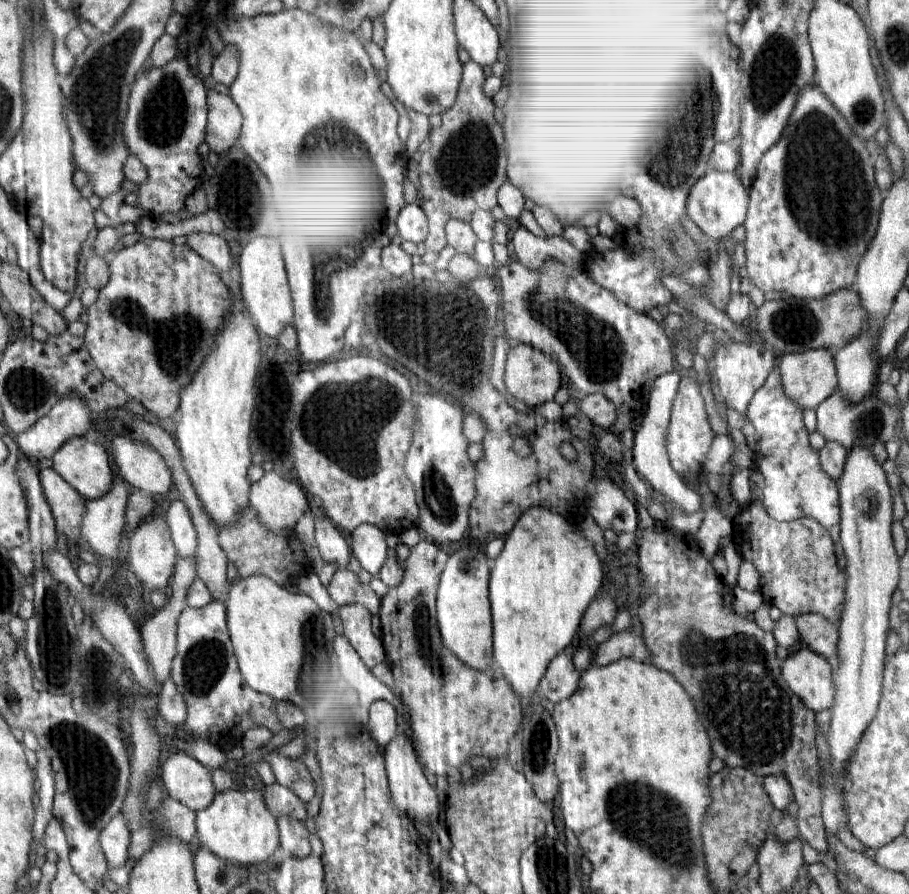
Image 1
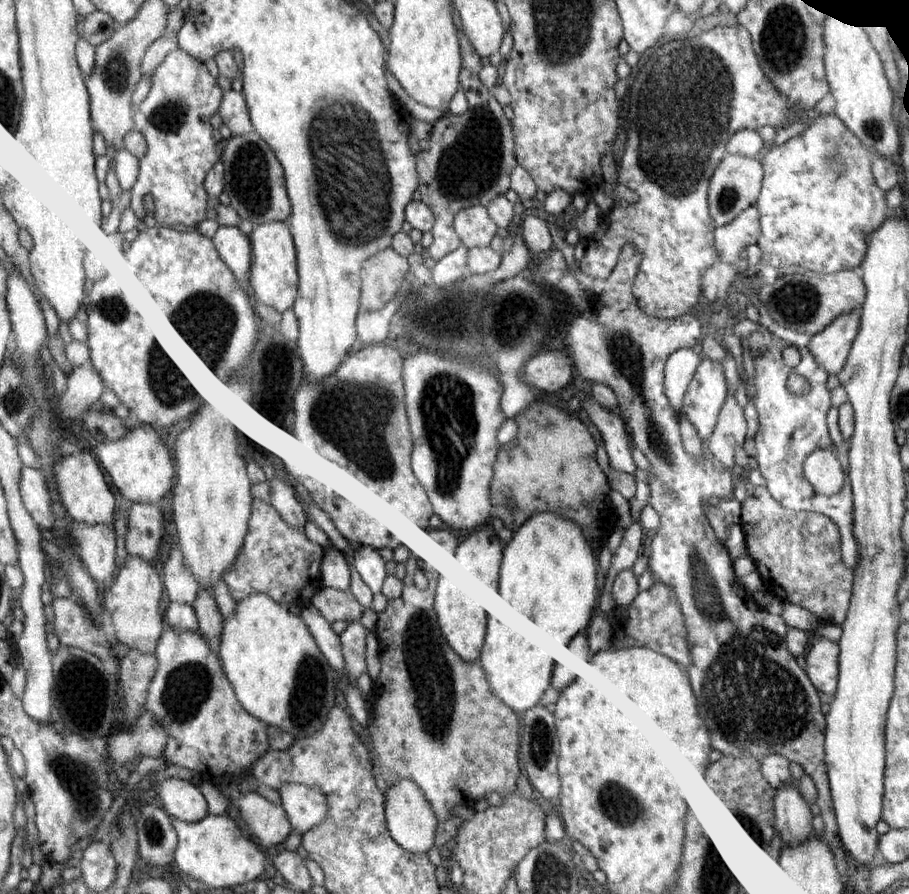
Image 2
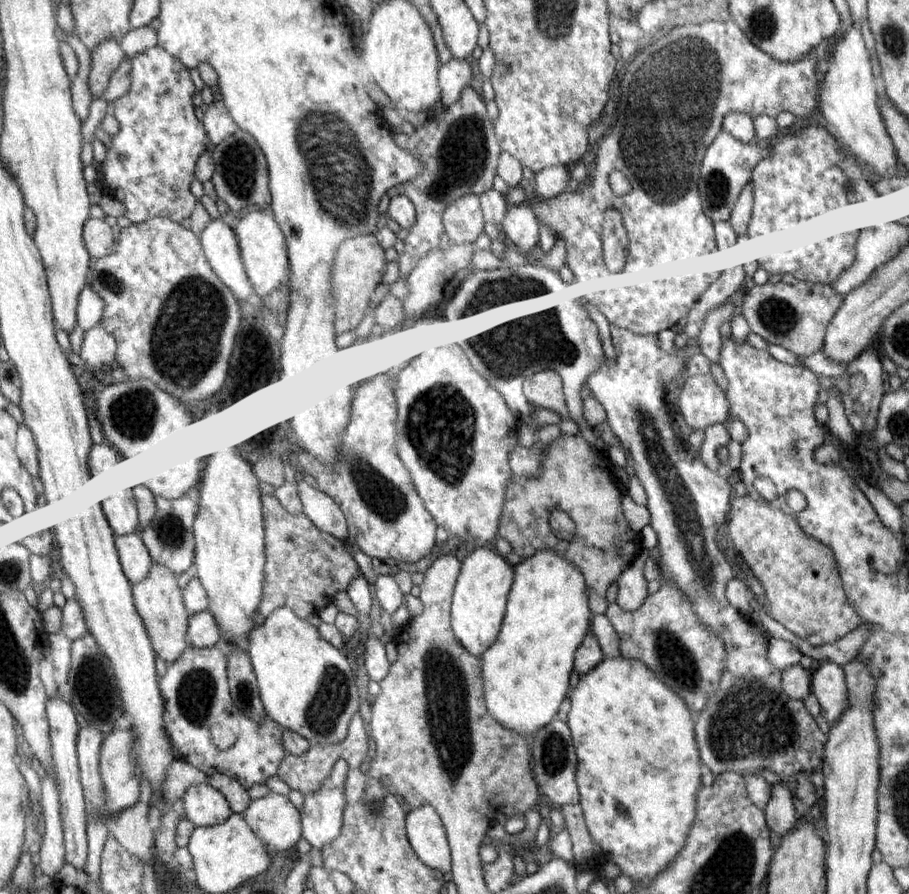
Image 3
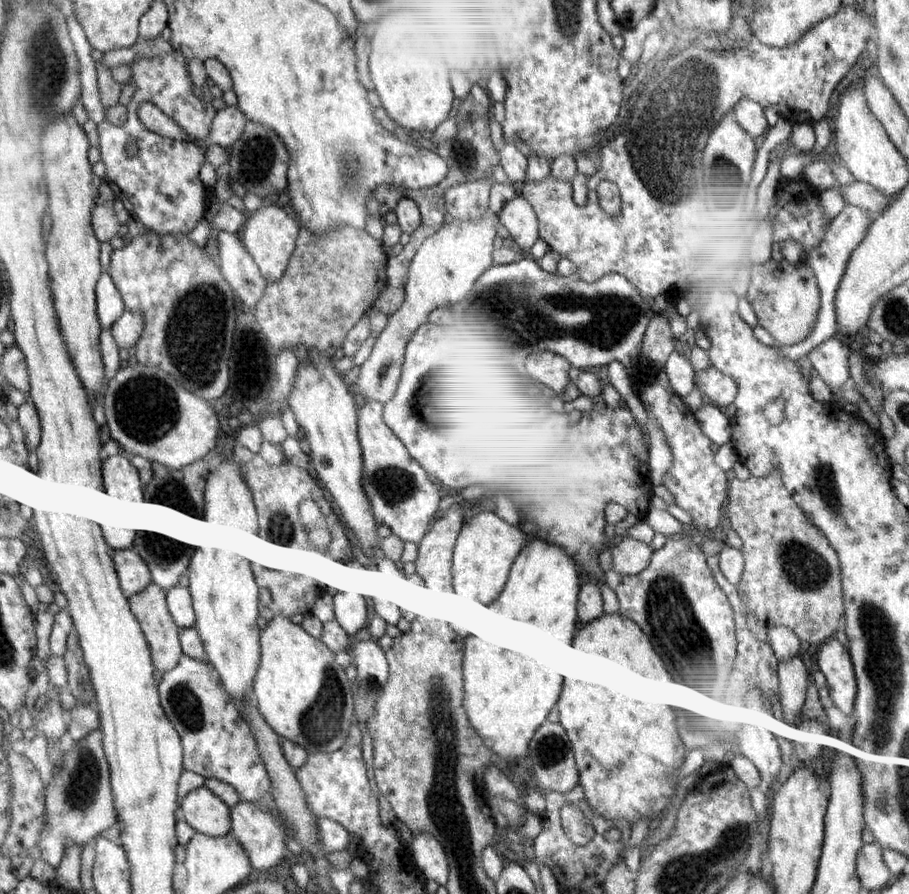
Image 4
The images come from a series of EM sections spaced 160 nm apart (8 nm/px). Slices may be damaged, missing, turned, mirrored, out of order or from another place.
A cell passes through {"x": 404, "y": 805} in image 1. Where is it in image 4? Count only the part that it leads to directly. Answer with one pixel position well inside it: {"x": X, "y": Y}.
{"x": 427, "y": 853}

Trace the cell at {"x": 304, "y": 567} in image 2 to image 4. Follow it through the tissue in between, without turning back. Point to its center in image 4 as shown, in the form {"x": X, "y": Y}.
{"x": 287, "y": 586}

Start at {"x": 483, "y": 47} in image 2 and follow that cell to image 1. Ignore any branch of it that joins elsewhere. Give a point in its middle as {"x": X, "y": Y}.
{"x": 480, "y": 37}

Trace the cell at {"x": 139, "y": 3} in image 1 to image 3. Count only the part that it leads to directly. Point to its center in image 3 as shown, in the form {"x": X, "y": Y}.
{"x": 109, "y": 55}

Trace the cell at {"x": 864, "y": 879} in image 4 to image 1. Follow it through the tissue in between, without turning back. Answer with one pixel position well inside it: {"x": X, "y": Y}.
{"x": 901, "y": 857}

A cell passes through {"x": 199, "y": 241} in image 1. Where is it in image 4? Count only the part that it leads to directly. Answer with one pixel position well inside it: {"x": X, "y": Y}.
{"x": 233, "y": 258}

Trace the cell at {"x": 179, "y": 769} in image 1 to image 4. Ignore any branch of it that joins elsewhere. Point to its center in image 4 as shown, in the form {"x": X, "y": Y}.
{"x": 202, "y": 809}

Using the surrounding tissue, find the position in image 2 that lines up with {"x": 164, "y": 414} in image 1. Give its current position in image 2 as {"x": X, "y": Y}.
{"x": 155, "y": 424}

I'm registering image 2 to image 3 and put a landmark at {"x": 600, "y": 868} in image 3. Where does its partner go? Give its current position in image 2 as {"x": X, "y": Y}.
{"x": 592, "y": 854}

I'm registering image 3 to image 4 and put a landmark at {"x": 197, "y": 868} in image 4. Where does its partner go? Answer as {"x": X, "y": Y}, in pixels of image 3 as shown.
{"x": 202, "y": 870}

